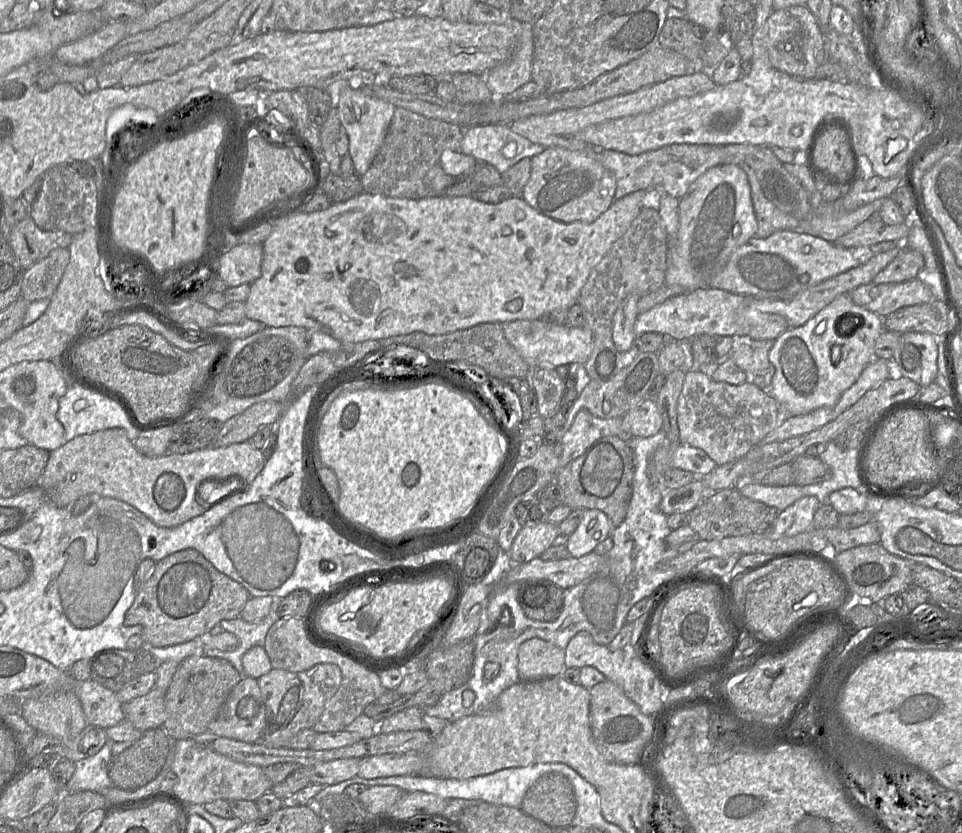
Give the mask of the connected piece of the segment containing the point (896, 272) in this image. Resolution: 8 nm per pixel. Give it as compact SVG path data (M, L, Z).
M909 247L902 248L898 256L874 277L872 283L901 283L915 279L923 266L921 253Z

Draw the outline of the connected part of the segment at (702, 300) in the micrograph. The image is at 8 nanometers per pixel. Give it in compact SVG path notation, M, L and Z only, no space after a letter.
M710 286L675 295L650 310L639 313L634 332L637 336L650 332L659 333L668 340L691 340L703 334L714 337L747 336L753 340L775 340L788 330L790 325L781 315L762 313L753 307L753 297Z

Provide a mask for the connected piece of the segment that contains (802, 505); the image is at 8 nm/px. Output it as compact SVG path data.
M804 496L780 512L773 524L777 535L792 537L811 529L815 512L820 506L815 496Z

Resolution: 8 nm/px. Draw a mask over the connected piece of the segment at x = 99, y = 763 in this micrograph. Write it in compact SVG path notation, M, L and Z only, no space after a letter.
M108 741L95 755L75 762L75 772L66 783L69 792L83 790L99 792L112 786L108 774L112 743Z

